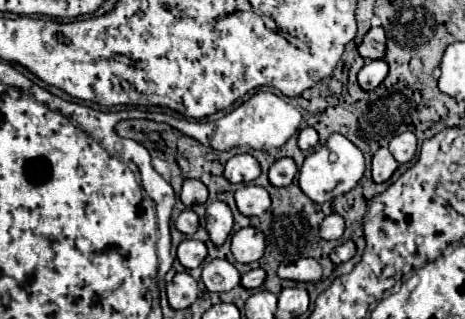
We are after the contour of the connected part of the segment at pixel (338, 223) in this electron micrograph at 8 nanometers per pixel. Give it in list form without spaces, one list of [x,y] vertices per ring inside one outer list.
[[[331,213],[331,215],[325,217],[323,223],[321,223],[321,237],[327,239],[327,241],[339,239],[339,237],[343,235],[343,231],[345,231],[345,221],[343,221],[343,217],[337,215],[337,213]]]

